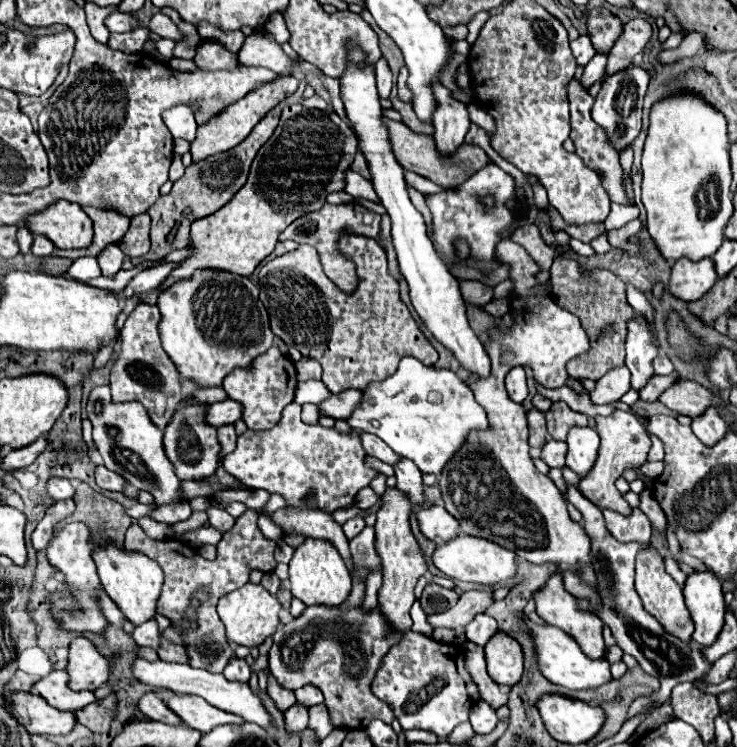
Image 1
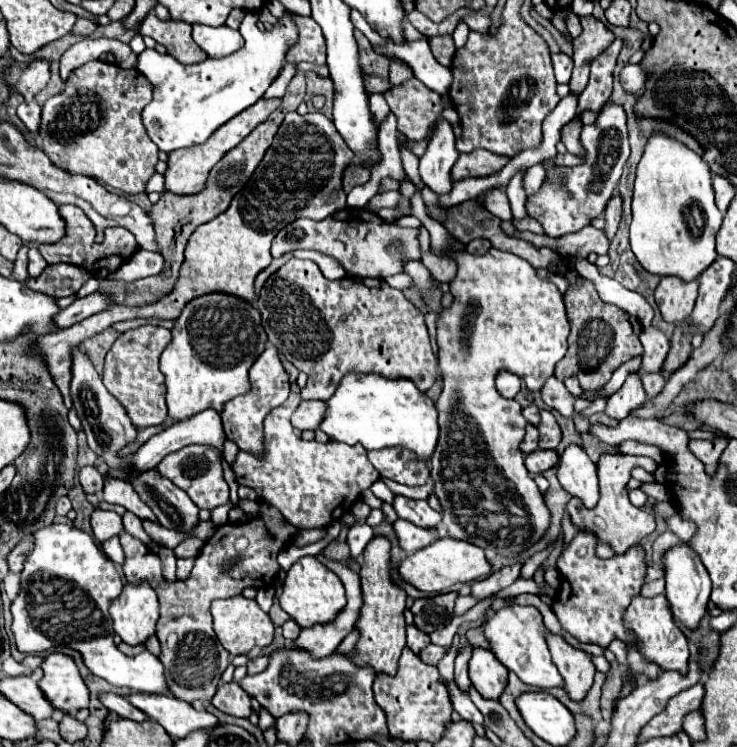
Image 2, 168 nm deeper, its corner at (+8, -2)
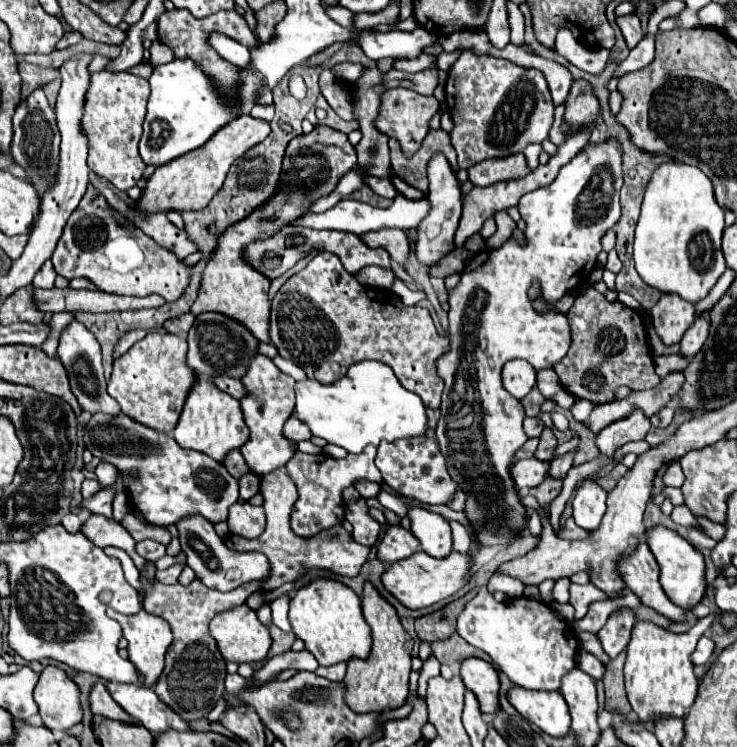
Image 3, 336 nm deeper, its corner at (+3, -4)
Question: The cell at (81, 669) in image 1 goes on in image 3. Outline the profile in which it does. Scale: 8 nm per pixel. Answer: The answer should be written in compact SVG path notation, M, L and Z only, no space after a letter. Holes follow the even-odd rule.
M49 665L43 669L33 699L39 707L43 725L51 731L67 731L81 721L79 687L59 667Z

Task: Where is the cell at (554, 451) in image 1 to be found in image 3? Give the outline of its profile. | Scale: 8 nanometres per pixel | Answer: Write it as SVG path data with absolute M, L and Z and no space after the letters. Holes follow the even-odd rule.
M521 459L513 461L511 465L511 477L515 481L515 489L525 491L529 487L537 487L549 473L549 463L547 461L535 461L531 459Z

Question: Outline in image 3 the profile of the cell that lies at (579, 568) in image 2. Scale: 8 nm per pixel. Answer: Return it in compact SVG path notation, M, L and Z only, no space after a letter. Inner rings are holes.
M619 609L609 617L607 625L597 633L609 657L613 657L613 641L623 641L623 631L629 631L627 627L631 627L631 621L635 621L633 613L629 609Z

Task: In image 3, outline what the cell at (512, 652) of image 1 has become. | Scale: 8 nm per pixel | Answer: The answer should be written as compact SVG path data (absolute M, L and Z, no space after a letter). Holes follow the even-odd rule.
M465 659L461 663L461 681L477 697L481 713L493 713L499 709L499 677L493 665L483 659Z

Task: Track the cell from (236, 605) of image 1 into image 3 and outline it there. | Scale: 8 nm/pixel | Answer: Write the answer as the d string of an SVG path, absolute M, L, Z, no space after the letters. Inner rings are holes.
M239 605L231 611L219 613L209 623L209 631L219 645L219 653L223 653L223 659L237 665L263 661L271 647L269 629L247 605Z

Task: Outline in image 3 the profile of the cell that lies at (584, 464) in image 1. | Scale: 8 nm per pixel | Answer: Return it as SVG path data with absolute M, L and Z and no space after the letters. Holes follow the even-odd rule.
M585 479L573 497L573 519L585 531L595 531L605 515L607 493L591 479Z

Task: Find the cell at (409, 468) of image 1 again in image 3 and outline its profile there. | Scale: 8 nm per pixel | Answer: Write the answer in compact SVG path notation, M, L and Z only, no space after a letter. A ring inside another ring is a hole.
M409 509L411 533L419 539L421 549L435 557L443 559L451 553L451 527L445 517L431 513L427 509Z

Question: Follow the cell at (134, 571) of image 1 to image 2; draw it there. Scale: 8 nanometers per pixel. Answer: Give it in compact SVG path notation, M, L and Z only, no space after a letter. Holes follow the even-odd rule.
M124 583L118 599L110 603L110 615L114 621L114 631L128 645L144 643L150 635L156 633L158 621L158 599L156 591L140 583Z

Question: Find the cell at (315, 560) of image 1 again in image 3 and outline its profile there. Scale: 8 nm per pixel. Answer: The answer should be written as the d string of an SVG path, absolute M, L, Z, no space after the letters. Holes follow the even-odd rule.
M317 579L299 589L289 603L289 621L293 633L305 643L305 649L319 665L335 665L355 657L367 659L371 651L371 633L361 611L361 599L343 583L333 579Z

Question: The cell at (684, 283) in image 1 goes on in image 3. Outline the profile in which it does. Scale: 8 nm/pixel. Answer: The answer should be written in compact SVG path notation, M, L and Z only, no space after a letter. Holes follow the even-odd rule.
M661 295L659 303L649 311L649 315L659 339L665 345L675 345L695 321L695 305L679 295Z

